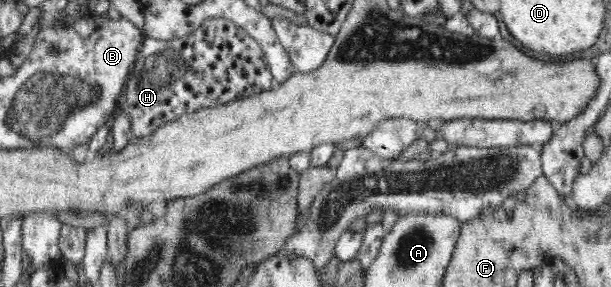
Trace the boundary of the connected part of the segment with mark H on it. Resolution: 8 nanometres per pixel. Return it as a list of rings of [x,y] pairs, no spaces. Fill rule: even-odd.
[[[206,18],[200,29],[182,38],[144,37],[123,88],[122,102],[134,137],[149,135],[163,123],[202,108],[222,106],[235,99],[270,90],[273,75],[260,45],[234,21]]]

